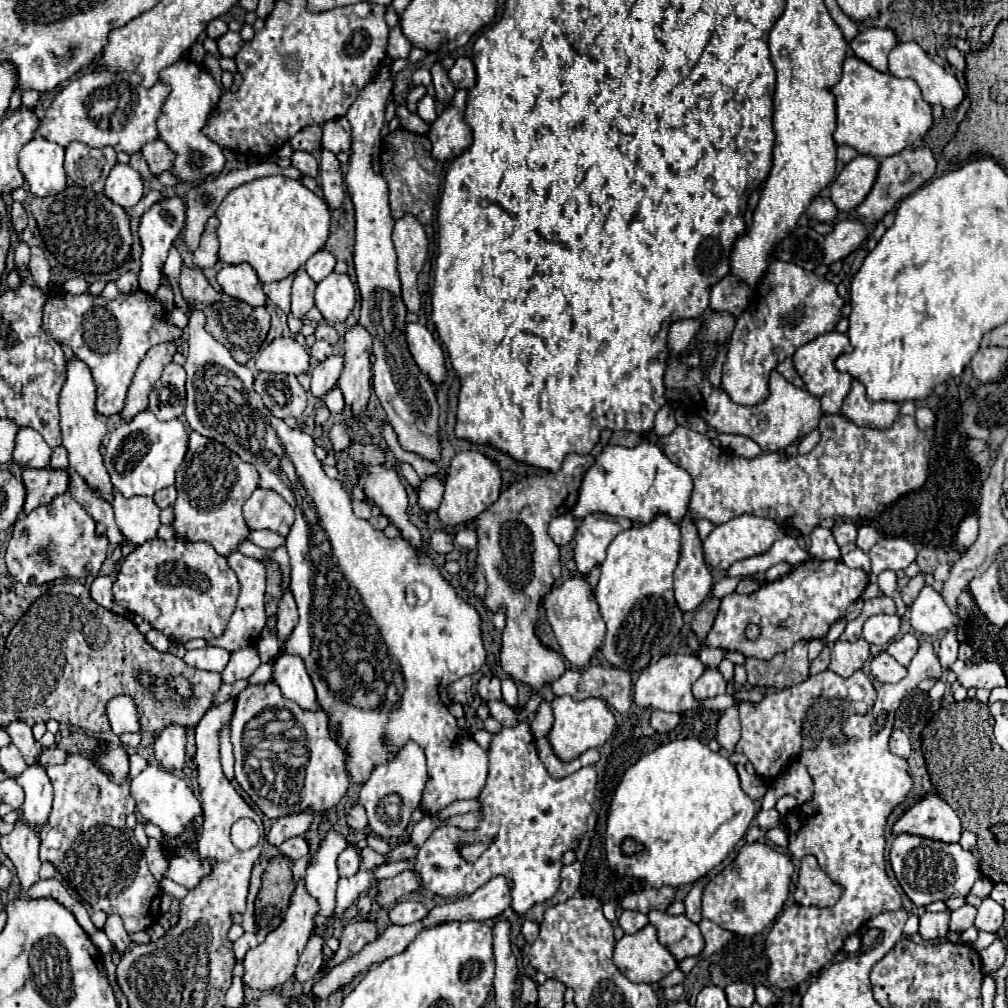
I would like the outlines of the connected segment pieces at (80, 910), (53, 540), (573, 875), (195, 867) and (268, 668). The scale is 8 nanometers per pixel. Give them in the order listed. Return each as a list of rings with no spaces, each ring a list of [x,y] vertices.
[[[52,877],[52,879],[38,879],[38,881],[28,889],[28,895],[34,897],[34,899],[38,899],[38,897],[42,897],[42,895],[50,895],[50,897],[58,899],[58,903],[62,903],[68,911],[74,913],[76,921],[80,923],[80,927],[82,927],[88,935],[94,935],[94,933],[98,931],[98,929],[94,927],[94,923],[90,921],[90,915],[88,915],[88,911],[86,911],[86,907],[84,907],[78,899],[74,899],[74,897],[70,895],[68,887],[66,887],[62,881],[54,879],[54,877]]]
[[[70,493],[58,495],[46,507],[38,507],[28,515],[22,515],[14,523],[12,539],[6,549],[6,567],[10,575],[24,585],[42,585],[56,579],[84,579],[96,577],[108,549],[106,535],[98,537],[94,531],[94,519],[78,505]]]
[[[580,863],[566,865],[566,867],[562,869],[560,889],[558,889],[558,893],[548,901],[548,905],[564,903],[566,899],[570,899],[570,897],[578,891],[578,887],[580,887],[580,875],[582,875],[582,865],[580,865]]]
[[[188,825],[182,835],[170,837],[164,833],[162,847],[168,853],[168,873],[172,881],[178,885],[184,885],[186,889],[194,889],[200,885],[202,879],[206,879],[212,873],[214,859],[202,859],[198,855],[198,843],[196,843],[198,829],[194,825]]]
[[[262,663],[262,665],[252,673],[252,677],[250,677],[248,681],[250,681],[250,685],[254,685],[254,683],[266,683],[270,677],[272,677],[272,663]]]

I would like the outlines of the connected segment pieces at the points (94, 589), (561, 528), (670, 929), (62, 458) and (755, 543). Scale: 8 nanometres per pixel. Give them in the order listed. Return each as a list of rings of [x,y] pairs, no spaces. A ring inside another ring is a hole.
[[[96,577],[96,579],[92,581],[90,593],[92,593],[92,599],[94,599],[98,605],[102,605],[102,607],[106,607],[106,609],[110,609],[110,611],[114,611],[114,613],[120,613],[120,615],[124,613],[124,609],[114,603],[112,579],[110,579],[110,577]]]
[[[564,513],[564,515],[558,515],[550,521],[548,525],[548,533],[552,537],[552,541],[556,545],[568,545],[574,537],[574,531],[578,527],[578,521],[574,519],[572,513]]]
[[[650,911],[648,919],[658,929],[660,943],[666,945],[678,961],[702,953],[704,937],[700,933],[700,927],[686,915],[672,917],[664,911]]]
[[[56,447],[56,449],[52,451],[50,467],[52,467],[52,469],[68,469],[68,451],[66,451],[64,447]]]
[[[740,515],[740,517],[734,517],[728,523],[716,525],[714,531],[706,537],[706,541],[704,541],[706,563],[712,569],[726,571],[736,561],[742,561],[742,559],[760,555],[762,551],[768,551],[772,547],[774,539],[780,539],[782,535],[784,535],[784,531],[772,519],[764,519],[764,517],[756,517],[756,515]]]

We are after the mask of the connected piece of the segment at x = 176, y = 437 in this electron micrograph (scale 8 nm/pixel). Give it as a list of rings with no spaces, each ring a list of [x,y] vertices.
[[[152,411],[138,413],[132,421],[122,423],[110,433],[104,465],[112,477],[112,485],[124,497],[154,495],[158,489],[174,485],[174,475],[186,455],[188,431],[180,419],[158,421]]]

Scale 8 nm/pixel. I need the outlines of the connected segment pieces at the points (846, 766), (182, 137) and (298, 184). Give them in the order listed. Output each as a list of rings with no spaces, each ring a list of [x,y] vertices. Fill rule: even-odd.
[[[920,643],[918,653],[914,655],[912,663],[908,665],[908,675],[892,685],[882,685],[878,689],[876,703],[870,711],[870,715],[854,715],[844,723],[844,733],[848,735],[848,741],[844,745],[830,745],[826,739],[812,749],[812,751],[802,751],[800,763],[806,765],[810,771],[810,777],[814,781],[814,799],[806,807],[798,807],[800,815],[800,827],[792,829],[792,811],[786,815],[784,823],[788,827],[788,853],[794,859],[802,859],[804,855],[814,855],[818,859],[818,865],[836,881],[844,887],[844,893],[840,901],[830,907],[830,909],[820,909],[820,907],[804,907],[794,904],[784,910],[784,913],[776,919],[768,939],[766,939],[766,955],[770,959],[770,971],[768,979],[772,985],[780,989],[794,989],[796,985],[804,983],[814,971],[822,969],[844,945],[844,939],[860,929],[864,921],[870,917],[882,913],[882,911],[898,911],[902,907],[900,895],[890,883],[886,875],[886,863],[884,863],[884,831],[888,825],[888,815],[894,811],[894,807],[904,801],[906,793],[912,787],[912,779],[908,775],[908,763],[902,757],[896,757],[888,749],[888,739],[892,733],[894,725],[894,713],[904,699],[922,679],[936,677],[940,679],[940,663],[934,653],[934,647],[930,643]]]
[[[182,61],[166,67],[160,73],[160,81],[170,85],[172,91],[170,91],[170,95],[168,95],[164,107],[162,107],[162,113],[160,113],[158,121],[156,121],[156,129],[158,129],[158,137],[174,153],[170,173],[180,183],[198,185],[198,183],[206,181],[208,177],[218,175],[226,165],[226,157],[224,157],[222,147],[202,133],[204,125],[208,123],[208,115],[210,115],[212,107],[218,103],[222,91],[216,85],[212,75],[198,75],[200,69],[178,69],[178,67],[182,67],[180,63]]]
[[[284,175],[262,177],[250,183],[244,183],[232,189],[216,211],[220,225],[218,225],[218,241],[220,241],[220,261],[222,263],[250,263],[258,273],[260,283],[272,283],[288,277],[290,273],[304,267],[304,263],[318,253],[330,233],[330,209],[328,203],[314,195],[302,181],[294,181]]]

